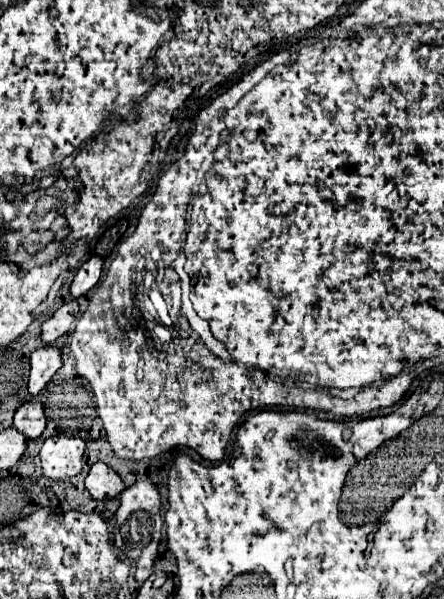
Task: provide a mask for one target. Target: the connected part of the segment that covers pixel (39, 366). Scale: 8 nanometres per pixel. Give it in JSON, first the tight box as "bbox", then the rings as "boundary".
{"bbox":[29,347,61,397],"boundary":[[[41,347],[31,355],[31,375],[29,375],[29,393],[35,397],[49,379],[61,369],[61,349],[59,347]]]}

